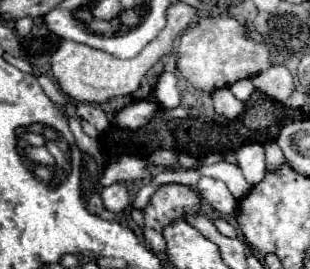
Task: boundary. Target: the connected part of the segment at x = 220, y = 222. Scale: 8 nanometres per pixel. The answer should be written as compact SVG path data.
M217 217L217 219L211 219L211 221L213 221L213 225L217 227L217 231L219 231L221 235L225 235L225 237L237 237L237 229L235 229L227 219Z

